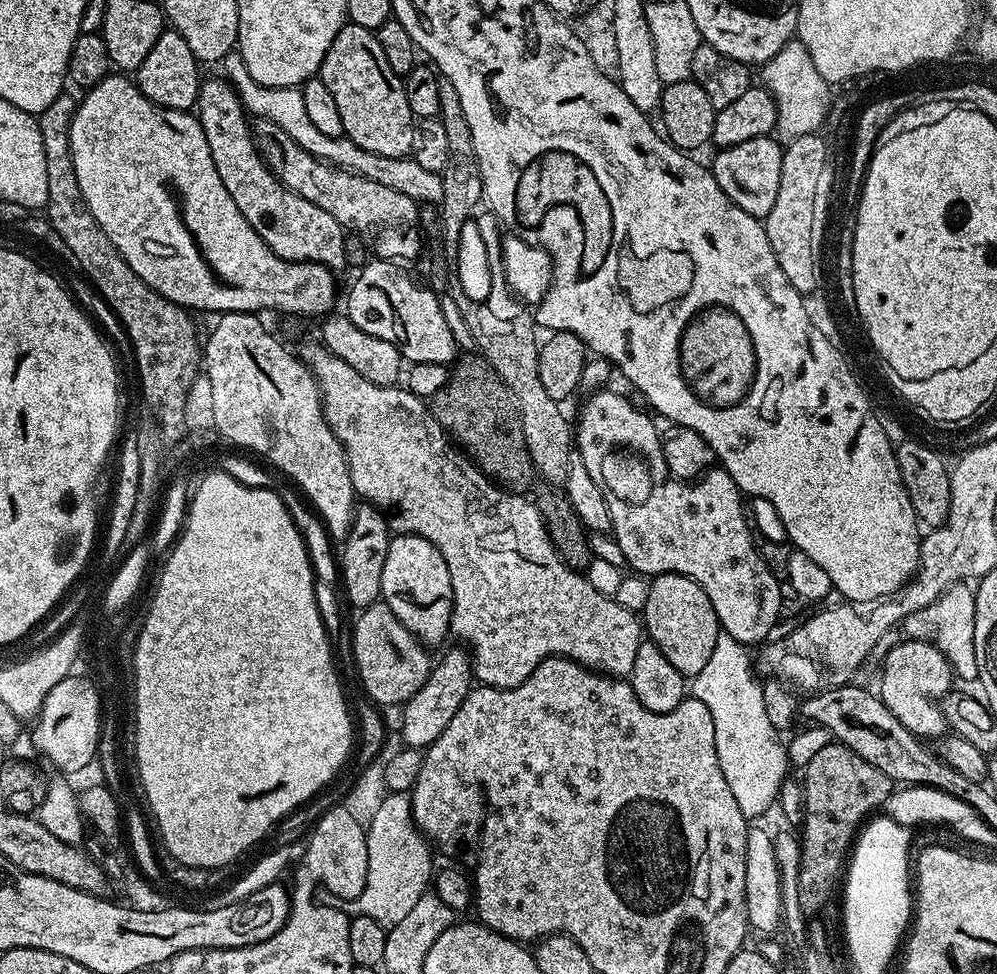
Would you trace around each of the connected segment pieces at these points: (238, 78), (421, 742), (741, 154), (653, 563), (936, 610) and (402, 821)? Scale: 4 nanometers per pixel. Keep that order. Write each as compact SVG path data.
M238 50L232 51L222 61L222 68L224 68L223 75L228 83L236 89L240 101L244 103L245 109L253 117L268 120L274 126L282 126L282 130L286 130L286 134L290 134L290 138L294 138L294 142L298 142L298 146L302 146L302 150L306 150L311 156L327 160L328 163L335 164L338 168L365 176L374 182L382 182L382 186L390 186L394 190L406 194L406 198L416 201L417 205L439 205L442 198L442 182L440 176L432 173L426 165L419 164L418 161L412 160L413 158L408 156L386 158L378 154L370 154L370 150L362 150L362 146L358 146L344 136L322 134L322 130L318 130L318 126L314 126L314 122L310 122L310 117L306 115L306 106L302 102L299 87L271 88L254 82L254 78L250 78L250 74L246 70L246 62L242 62L242 54Z
M455 647L450 649L440 662L438 660L435 663L418 693L412 695L401 707L398 734L405 747L427 749L450 724L450 720L458 712L458 707L471 692L474 684L471 655L463 647Z
M772 136L750 138L750 142L738 142L738 146L721 148L715 153L710 171L718 186L746 214L763 218L770 214L774 198L778 198L778 182L782 178L784 148L779 139Z
M652 466L652 474L644 476L658 476L658 480L650 480L648 488L640 488L652 490L652 494L656 492L656 496L650 498L644 504L644 508L630 504L630 500L634 498L607 498L612 519L610 532L622 548L627 567L631 570L633 568L636 572L645 572L645 577L648 578L673 572L698 582L698 586L706 590L706 598L710 598L714 614L718 614L723 635L734 638L746 646L763 645L773 635L772 627L780 616L781 581L772 575L767 559L756 549L756 544L752 541L752 532L748 529L747 518L744 517L744 504L740 501L742 493L734 478L730 478L730 474L719 466L708 468L695 482L669 478L668 470L656 470L656 466Z
M967 583L952 585L930 606L910 614L904 619L903 634L909 640L929 640L938 651L948 659L949 666L957 677L975 681L978 677L978 662L974 654L974 610L976 609L975 591Z
M402 792L387 793L373 820L366 825L366 831L366 886L362 886L362 894L355 897L355 911L372 918L384 929L393 928L417 904L418 898L429 891L434 880L433 849L413 822L412 801Z

